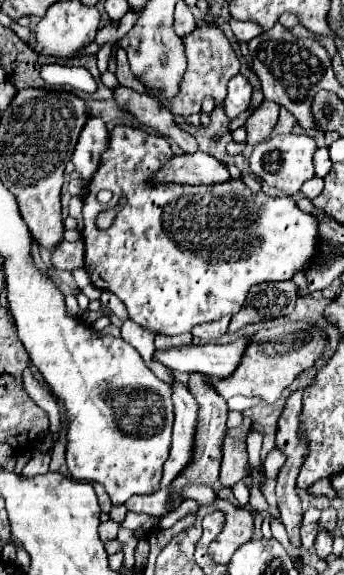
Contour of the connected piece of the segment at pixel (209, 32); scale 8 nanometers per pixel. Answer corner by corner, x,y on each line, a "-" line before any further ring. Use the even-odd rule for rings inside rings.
203,26
203,28
195,30
193,34
185,36
183,42
185,42
185,56
187,56
189,66
187,66
185,78
181,82
181,94
169,102
165,102
165,98
155,98
161,106
167,106
175,116
199,114
201,102
207,96
213,96
215,102
221,102
221,98
225,98
229,78
233,78
233,74
239,74
239,66
241,66
231,44
223,36
223,32
213,26

